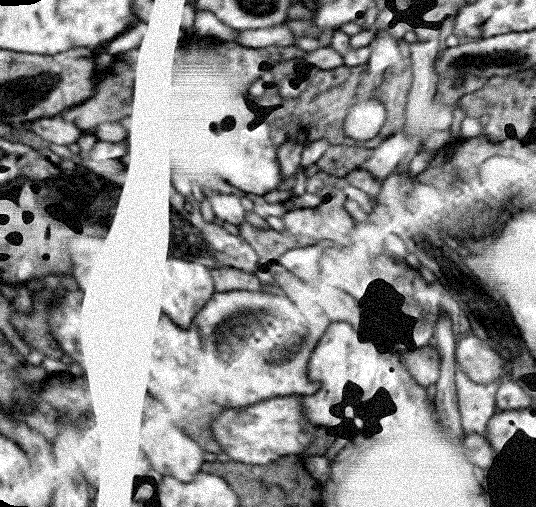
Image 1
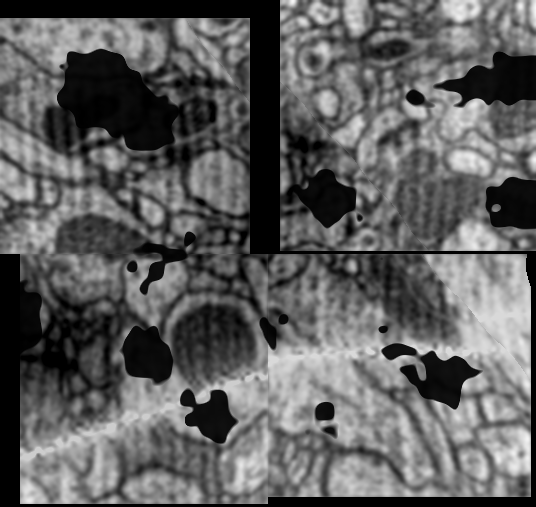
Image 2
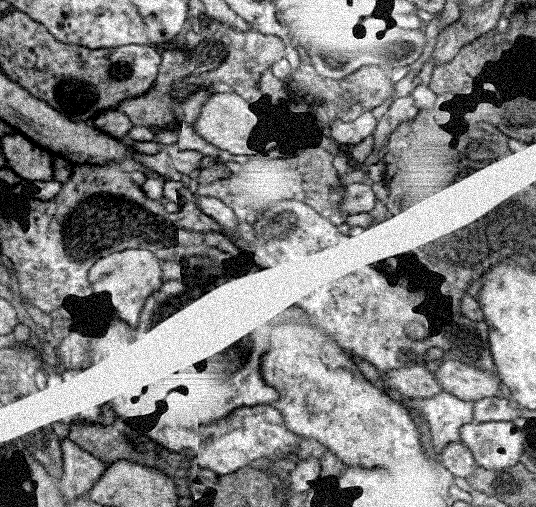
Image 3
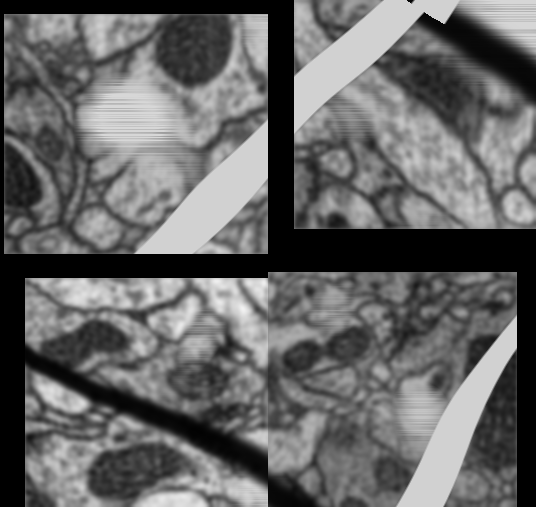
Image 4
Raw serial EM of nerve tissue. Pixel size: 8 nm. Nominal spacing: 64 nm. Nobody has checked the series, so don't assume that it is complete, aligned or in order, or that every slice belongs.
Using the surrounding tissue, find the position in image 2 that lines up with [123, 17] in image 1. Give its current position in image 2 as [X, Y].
[159, 56]

